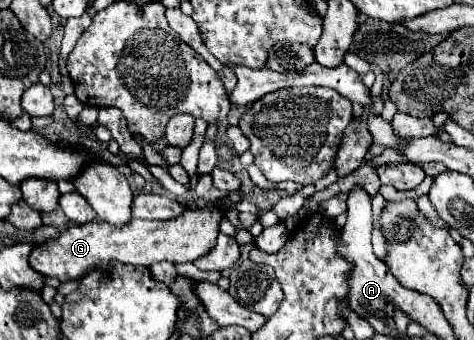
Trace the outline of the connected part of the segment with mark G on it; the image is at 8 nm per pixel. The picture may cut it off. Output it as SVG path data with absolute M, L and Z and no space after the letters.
M203 206L195 212L187 208L179 218L167 222L155 220L133 220L129 228L113 228L105 222L89 222L85 226L71 226L61 232L57 238L51 238L37 248L33 248L29 256L29 266L43 274L59 278L61 282L81 280L93 268L107 266L109 260L119 260L131 266L151 266L153 262L195 262L199 256L209 252L219 234L219 220L225 216L223 208Z

